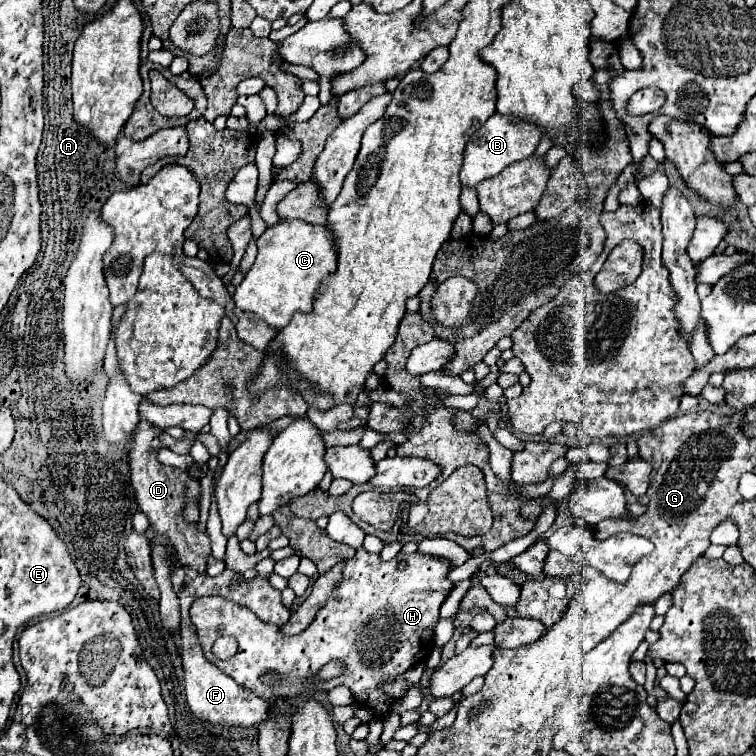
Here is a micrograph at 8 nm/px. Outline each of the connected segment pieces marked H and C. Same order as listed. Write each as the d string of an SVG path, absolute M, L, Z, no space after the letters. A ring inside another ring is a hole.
M358 548L356 556L346 560L342 574L344 580L330 594L328 604L320 608L314 622L296 636L284 636L276 624L258 620L252 610L230 600L196 600L190 608L190 620L196 626L204 656L224 674L232 676L242 688L264 698L268 704L274 704L278 698L288 700L308 696L312 690L326 692L338 684L344 684L352 690L360 704L372 708L376 716L386 716L392 708L392 698L378 690L378 684L394 680L398 674L422 662L432 650L432 632L440 618L438 610L452 590L452 582L446 580L448 564L418 552L398 554L394 560L382 562L378 554L368 554L364 548ZM400 562L406 562L404 570L398 568ZM222 634L238 640L238 652L234 658L214 658L212 642ZM332 658L346 662L348 672L336 682L310 682L308 678ZM280 668L286 670L282 672ZM264 672L278 672L282 680L274 686L264 686L258 680L258 676Z
M288 220L288 222L278 222L276 226L268 228L260 238L258 238L258 256L252 268L246 272L244 280L236 286L236 292L232 296L232 302L238 308L246 308L274 330L282 330L294 312L304 312L310 314L314 310L314 300L322 292L322 282L330 278L336 272L336 250L332 244L332 236L326 232L324 226L308 224L302 220Z

